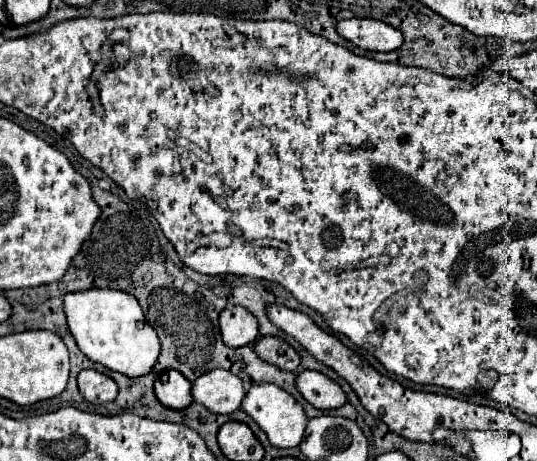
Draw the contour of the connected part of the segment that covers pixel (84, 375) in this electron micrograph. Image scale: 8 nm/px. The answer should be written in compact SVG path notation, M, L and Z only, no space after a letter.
M82 370L78 374L78 388L84 400L88 400L90 404L114 402L118 394L116 382L110 376L96 372L96 370Z

